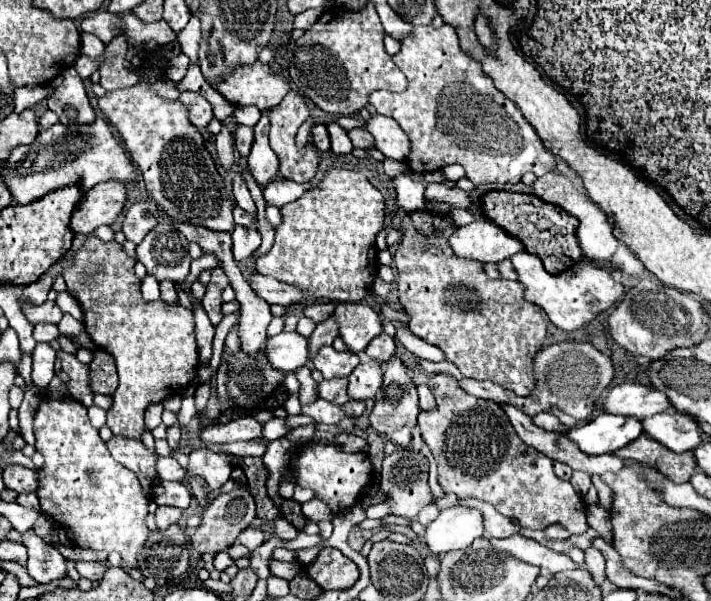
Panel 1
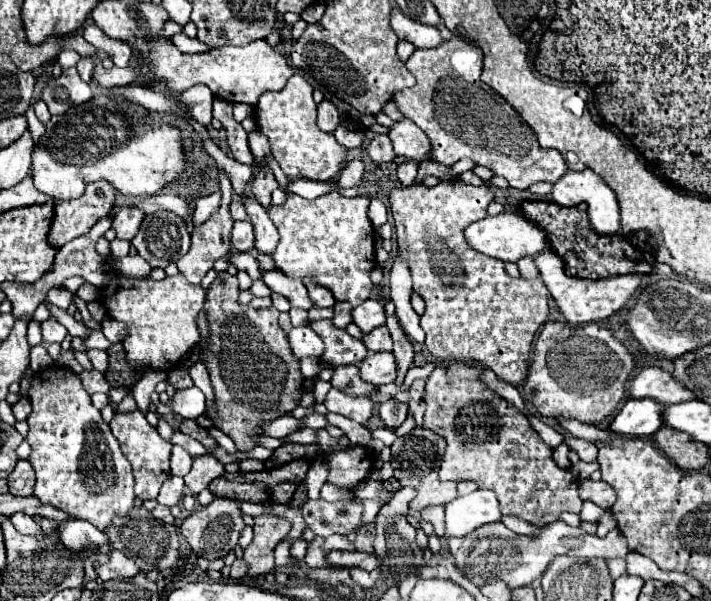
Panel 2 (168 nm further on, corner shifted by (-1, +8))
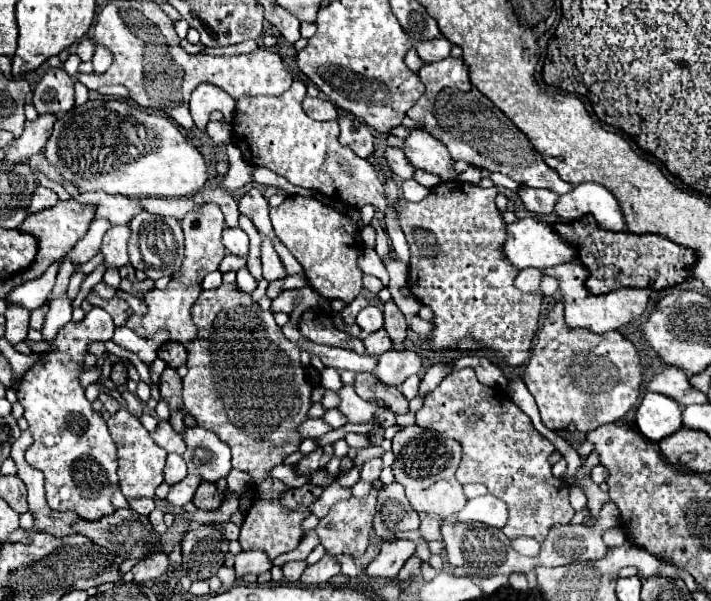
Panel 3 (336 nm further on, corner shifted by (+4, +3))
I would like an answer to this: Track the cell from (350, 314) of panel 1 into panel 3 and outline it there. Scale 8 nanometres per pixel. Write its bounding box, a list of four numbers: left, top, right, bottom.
[357,306,383,334]

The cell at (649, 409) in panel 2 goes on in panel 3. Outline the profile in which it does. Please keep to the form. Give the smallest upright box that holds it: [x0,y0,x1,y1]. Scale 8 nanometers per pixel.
[637,392,683,442]

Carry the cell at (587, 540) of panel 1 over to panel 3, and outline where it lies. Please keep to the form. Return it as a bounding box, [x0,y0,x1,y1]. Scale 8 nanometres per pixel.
[569,486,587,512]

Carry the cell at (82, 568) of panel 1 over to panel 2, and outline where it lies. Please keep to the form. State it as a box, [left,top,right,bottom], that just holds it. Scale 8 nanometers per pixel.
[94,549,140,581]

